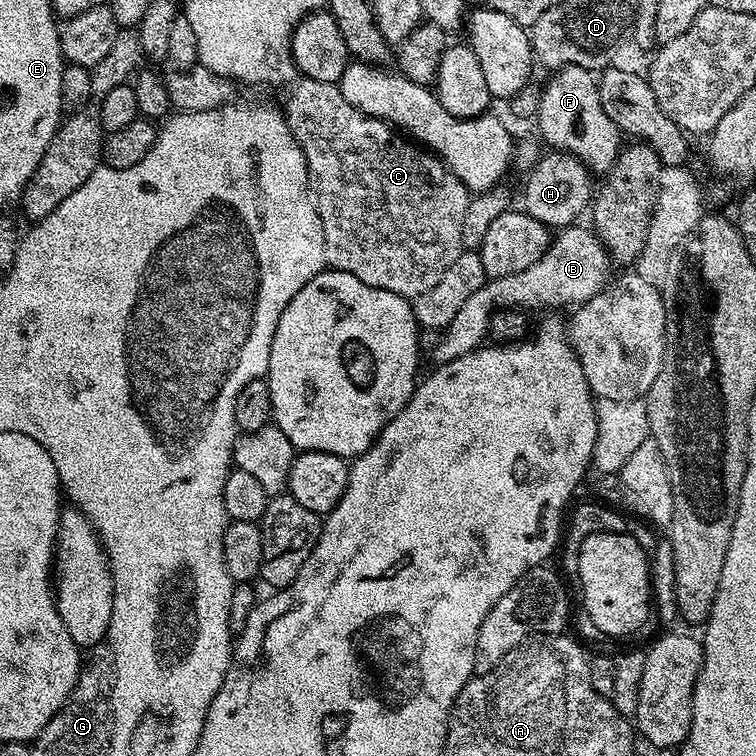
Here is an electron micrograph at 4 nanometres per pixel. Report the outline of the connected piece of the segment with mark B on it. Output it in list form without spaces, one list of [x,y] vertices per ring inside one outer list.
[[[569,226],[555,233],[548,245],[546,254],[530,266],[530,270],[518,270],[518,274],[506,274],[506,278],[485,279],[484,285],[462,305],[462,310],[450,318],[446,331],[440,341],[432,348],[432,364],[439,366],[446,362],[454,362],[454,358],[462,358],[462,354],[470,354],[485,343],[488,336],[488,323],[492,315],[500,308],[548,308],[544,310],[560,310],[563,304],[579,306],[588,299],[603,291],[609,283],[608,268],[610,257],[608,250],[595,232],[587,227]]]

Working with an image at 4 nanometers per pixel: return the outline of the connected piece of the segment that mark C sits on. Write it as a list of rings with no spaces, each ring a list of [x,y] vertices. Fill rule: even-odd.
[[[300,78],[287,89],[287,92],[288,101],[282,104],[284,120],[288,123],[290,134],[294,134],[298,146],[304,151],[308,167],[308,190],[312,193],[313,200],[316,201],[318,218],[322,222],[327,267],[338,272],[354,274],[354,278],[366,282],[366,286],[390,290],[399,296],[415,298],[426,294],[430,290],[430,286],[434,286],[442,278],[442,274],[446,274],[446,270],[450,270],[454,258],[458,258],[464,248],[462,222],[466,219],[466,206],[470,199],[467,186],[448,169],[447,164],[439,156],[417,146],[411,139],[404,138],[404,141],[400,141],[401,137],[398,135],[397,129],[387,120],[367,116],[354,106],[350,106],[350,102],[346,102],[346,98],[342,98],[337,85],[318,82],[311,78]]]

